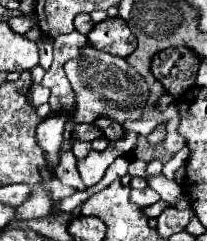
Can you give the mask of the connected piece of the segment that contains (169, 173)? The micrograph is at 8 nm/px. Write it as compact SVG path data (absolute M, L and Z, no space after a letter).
M185 147L185 149L181 149L177 155L173 155L167 163L165 163L165 167L163 167L163 175L167 177L167 179L175 179L175 173L177 173L177 169L179 167L183 167L183 163L185 163L185 159L187 159L187 155L189 155L189 149Z

